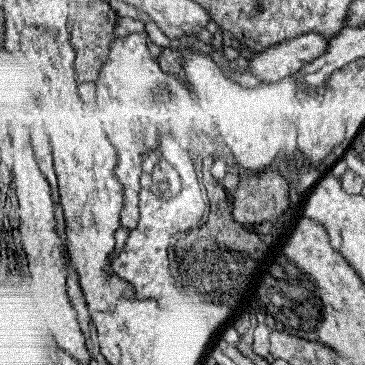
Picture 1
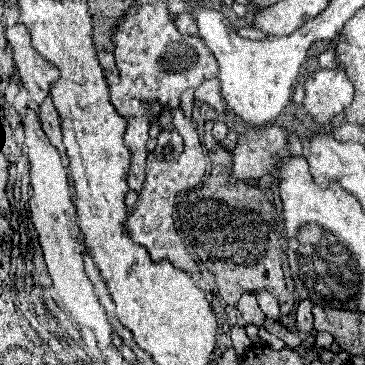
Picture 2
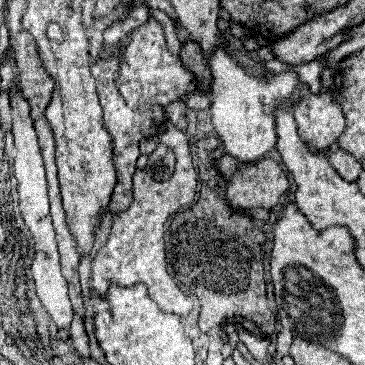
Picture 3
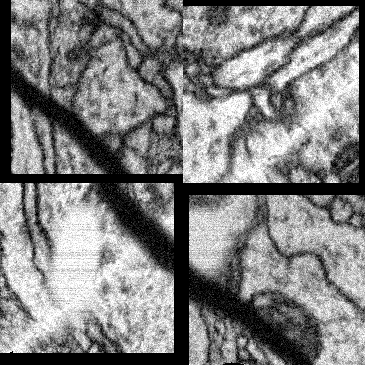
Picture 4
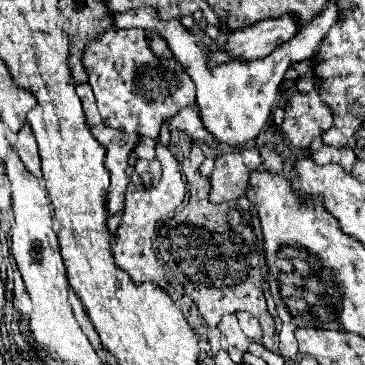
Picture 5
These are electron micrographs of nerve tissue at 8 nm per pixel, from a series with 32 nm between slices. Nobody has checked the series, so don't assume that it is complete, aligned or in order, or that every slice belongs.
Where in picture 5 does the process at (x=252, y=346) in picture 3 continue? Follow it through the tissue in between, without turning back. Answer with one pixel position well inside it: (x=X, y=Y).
(x=250, y=326)

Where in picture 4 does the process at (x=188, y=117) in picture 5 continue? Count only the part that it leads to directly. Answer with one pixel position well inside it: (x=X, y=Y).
(x=165, y=123)

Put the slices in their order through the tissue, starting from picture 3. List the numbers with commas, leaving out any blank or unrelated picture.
3, 4, 1, 2, 5

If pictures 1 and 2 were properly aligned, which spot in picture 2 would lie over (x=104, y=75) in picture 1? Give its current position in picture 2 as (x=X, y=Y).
(x=123, y=42)

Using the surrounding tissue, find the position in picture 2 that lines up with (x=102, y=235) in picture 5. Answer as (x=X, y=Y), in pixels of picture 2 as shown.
(x=121, y=208)

